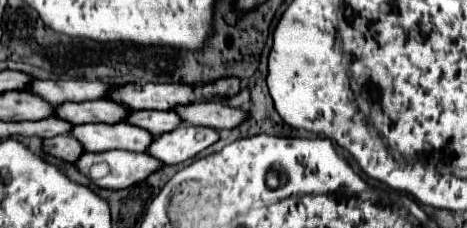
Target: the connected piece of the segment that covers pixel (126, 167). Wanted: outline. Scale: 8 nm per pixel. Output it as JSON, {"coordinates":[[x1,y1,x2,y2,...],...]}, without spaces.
{"coordinates":[[104,151,104,153,84,153,78,161,76,167,80,173,88,175,90,167,106,161,110,165,110,173,102,179,96,179,98,187,106,189,126,189,134,183,140,183,146,179,150,173,158,171,164,167,162,161,154,159,148,153,130,153,130,151]]}

